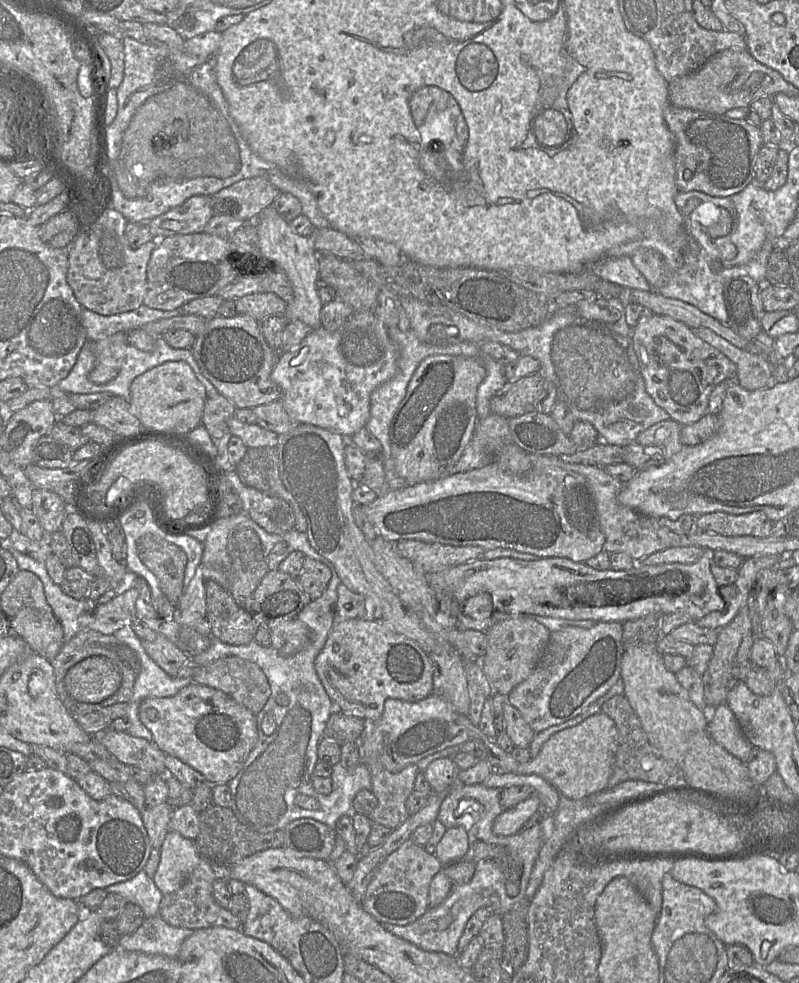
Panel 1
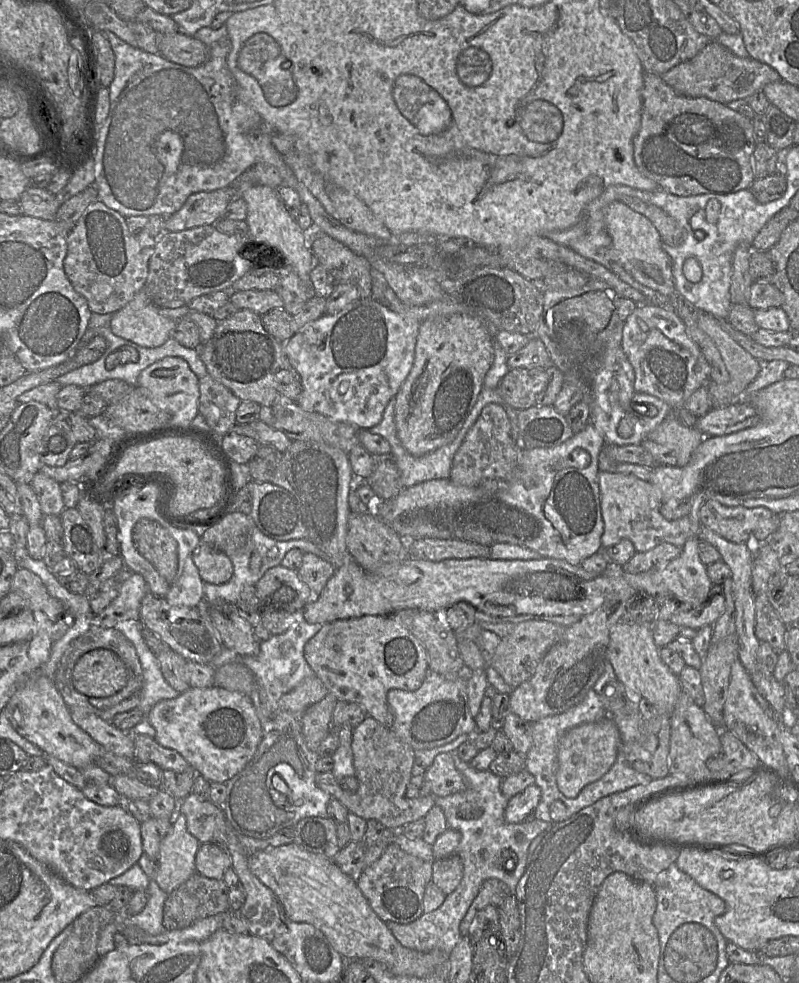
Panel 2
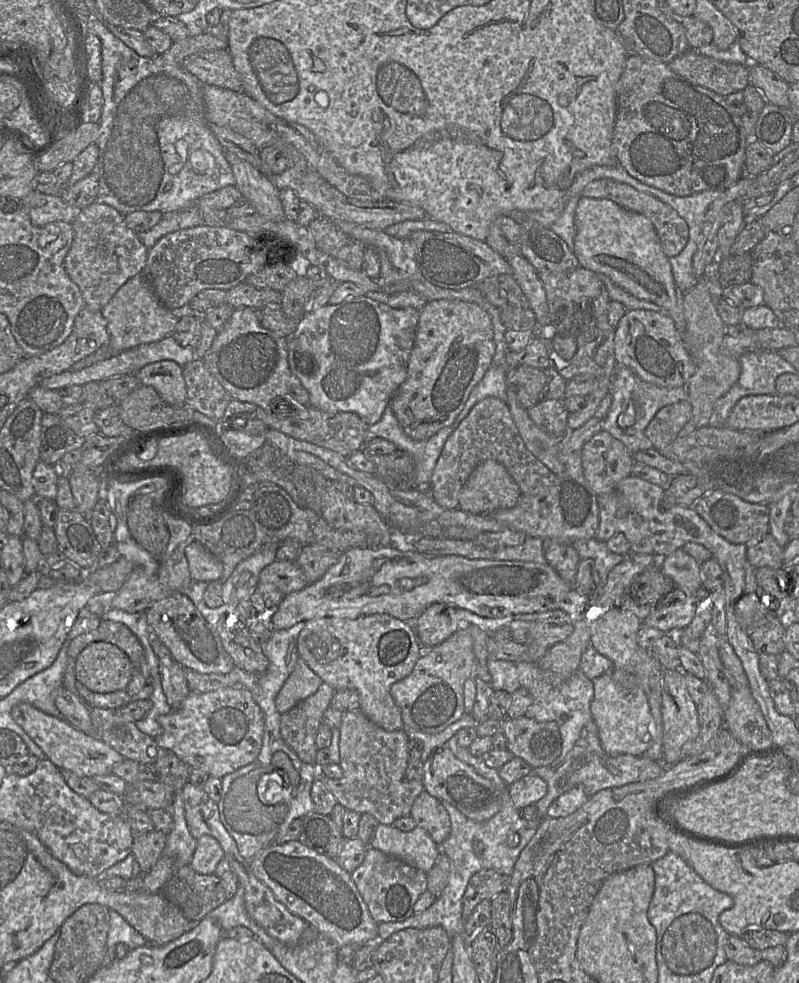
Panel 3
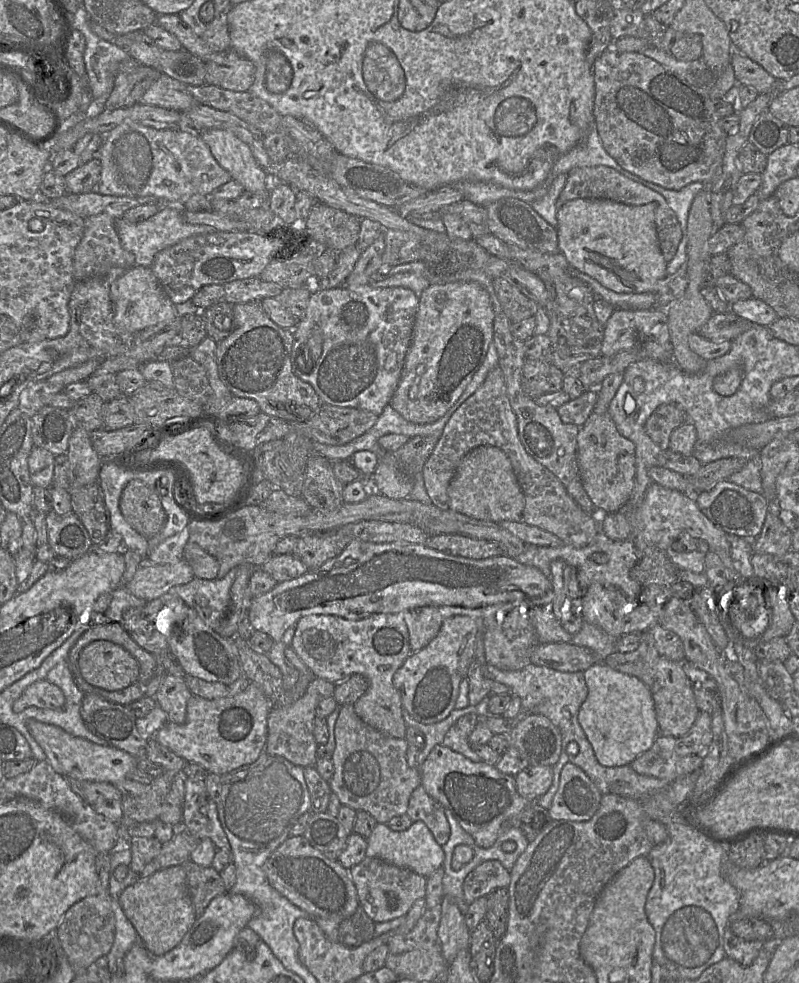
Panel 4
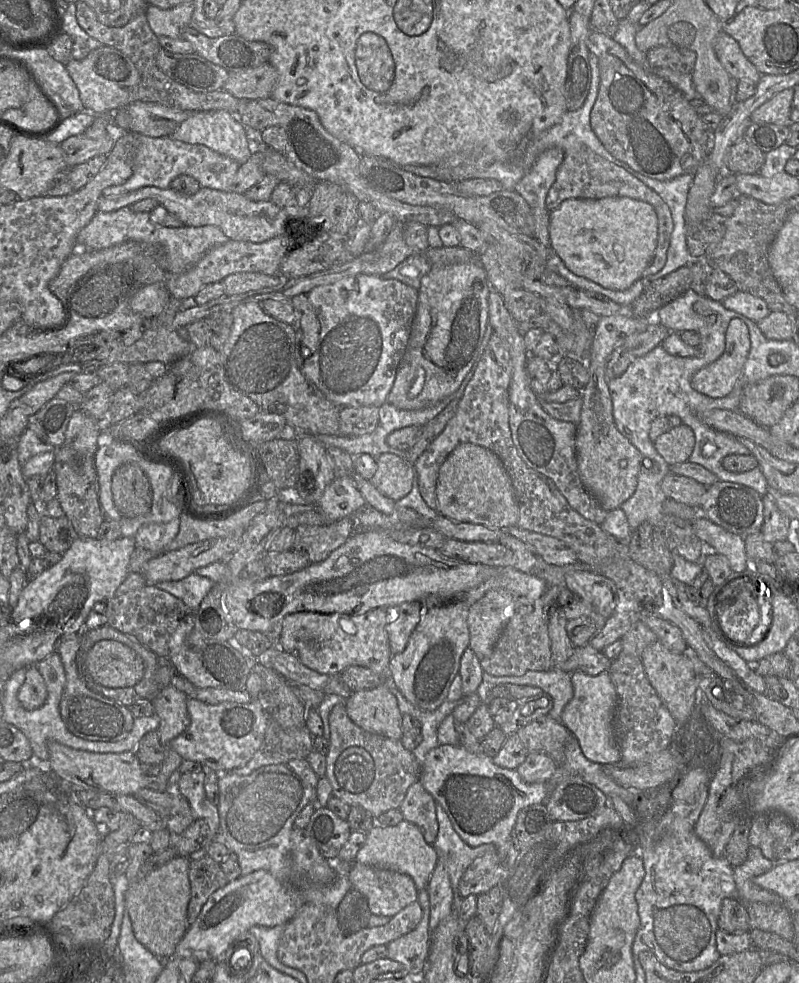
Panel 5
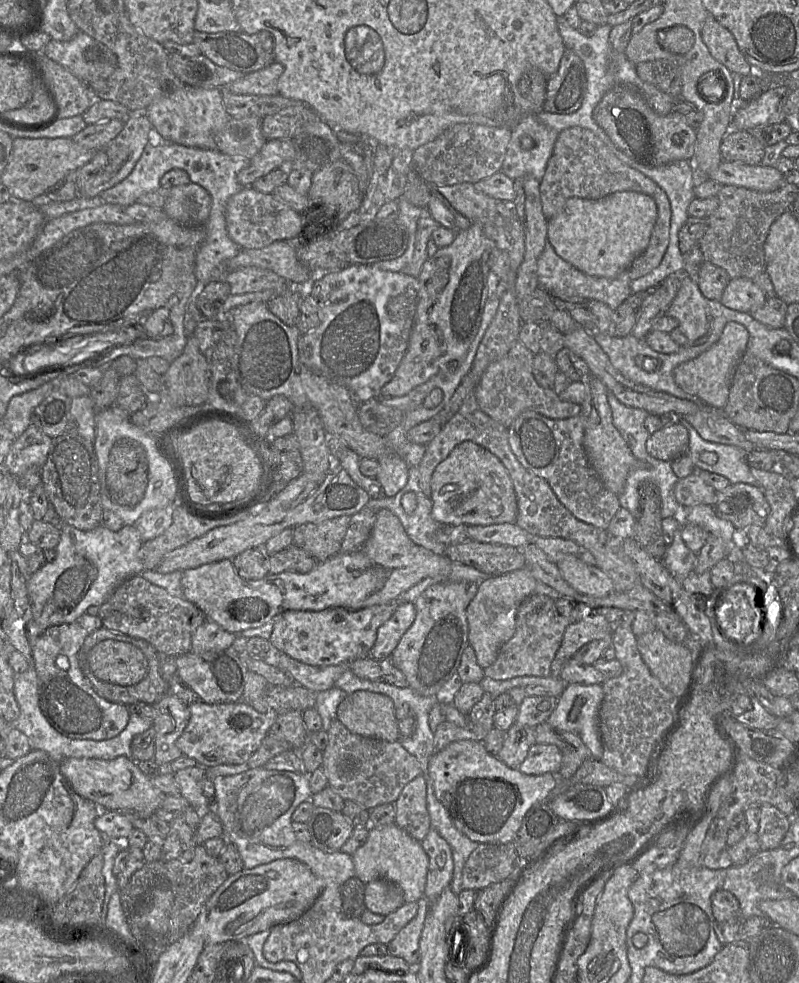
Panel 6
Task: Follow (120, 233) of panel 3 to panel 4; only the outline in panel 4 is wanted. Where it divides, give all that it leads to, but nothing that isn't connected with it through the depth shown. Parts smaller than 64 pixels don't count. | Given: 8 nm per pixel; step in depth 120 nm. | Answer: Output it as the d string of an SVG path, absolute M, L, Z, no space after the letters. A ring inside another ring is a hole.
M100 213L85 219L84 233L73 258L73 275L76 282L94 277L104 277L110 283L135 265L133 253L125 250L115 227L115 218Z

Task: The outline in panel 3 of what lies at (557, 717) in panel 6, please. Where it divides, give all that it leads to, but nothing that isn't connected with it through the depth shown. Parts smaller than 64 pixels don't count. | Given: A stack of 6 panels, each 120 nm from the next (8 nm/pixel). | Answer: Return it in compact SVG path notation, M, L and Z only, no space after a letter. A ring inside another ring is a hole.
M606 674L596 677L592 682L594 698L590 710L604 751L610 756L621 754L642 756L652 745L654 737L654 721L644 690L620 688Z

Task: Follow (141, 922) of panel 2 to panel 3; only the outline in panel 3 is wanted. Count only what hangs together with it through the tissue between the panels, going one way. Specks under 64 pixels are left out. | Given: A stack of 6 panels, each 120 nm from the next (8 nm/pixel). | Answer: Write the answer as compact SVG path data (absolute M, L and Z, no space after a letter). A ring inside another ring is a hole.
M109 909L110 927L106 942L106 953L104 964L107 965L114 960L114 952L118 943L125 944L129 950L147 944L147 940L135 930L118 912Z

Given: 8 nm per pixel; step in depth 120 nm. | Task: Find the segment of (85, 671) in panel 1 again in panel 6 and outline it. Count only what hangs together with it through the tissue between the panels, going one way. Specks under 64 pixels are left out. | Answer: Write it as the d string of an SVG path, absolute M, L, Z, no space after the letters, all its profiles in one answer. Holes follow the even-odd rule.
M114 639L102 640L91 648L88 667L98 679L121 686L139 683L148 671L147 659L138 647Z

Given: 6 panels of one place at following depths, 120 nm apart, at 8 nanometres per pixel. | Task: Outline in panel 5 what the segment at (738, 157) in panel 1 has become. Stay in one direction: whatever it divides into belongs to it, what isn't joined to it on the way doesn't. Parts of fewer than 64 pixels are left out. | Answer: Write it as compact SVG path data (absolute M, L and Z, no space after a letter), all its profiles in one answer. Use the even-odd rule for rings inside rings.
M593 29L588 36L587 45L589 51L598 58L598 65L600 70L599 93L596 102L591 110L590 122L593 131L595 132L605 149L613 157L626 163L634 171L649 178L665 181L674 179L684 174L695 175L700 165L704 162L706 157L712 151L712 137L710 132L714 131L708 131L704 127L700 119L701 116L694 110L690 102L684 97L683 93L677 90L669 82L645 70L641 65L636 63L630 57L628 52L619 43L614 41L612 38L606 36L605 34Z

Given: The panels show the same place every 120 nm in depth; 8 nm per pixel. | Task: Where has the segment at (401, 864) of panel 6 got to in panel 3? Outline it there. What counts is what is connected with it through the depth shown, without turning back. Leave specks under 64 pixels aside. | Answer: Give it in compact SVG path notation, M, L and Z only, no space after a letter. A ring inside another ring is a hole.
M384 824L378 825L369 847L401 859L425 873L434 866L442 851L421 827L403 832L393 825Z

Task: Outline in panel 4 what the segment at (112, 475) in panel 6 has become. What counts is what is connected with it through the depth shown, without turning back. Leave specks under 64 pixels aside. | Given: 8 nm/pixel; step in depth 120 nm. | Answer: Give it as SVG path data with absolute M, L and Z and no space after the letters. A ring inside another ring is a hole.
M132 479L125 485L119 508L128 524L148 540L156 536L166 523L159 495L139 479Z

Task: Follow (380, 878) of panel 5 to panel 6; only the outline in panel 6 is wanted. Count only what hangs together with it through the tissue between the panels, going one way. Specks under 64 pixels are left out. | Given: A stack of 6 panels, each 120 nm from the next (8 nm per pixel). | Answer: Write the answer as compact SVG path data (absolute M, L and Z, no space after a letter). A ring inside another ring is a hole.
M376 879L365 884L364 903L367 910L383 916L405 904L402 889L384 879Z

